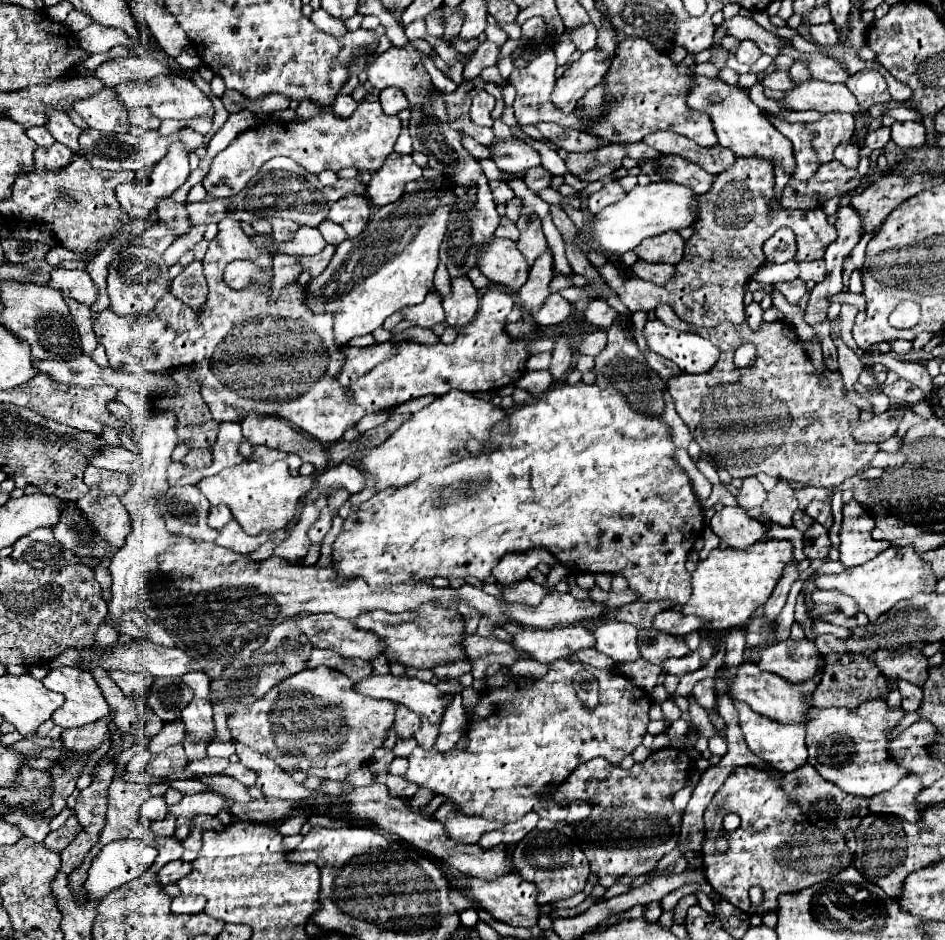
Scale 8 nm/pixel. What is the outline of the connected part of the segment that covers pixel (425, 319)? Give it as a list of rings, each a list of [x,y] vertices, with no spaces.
[[[427,295],[423,303],[403,309],[401,313],[403,313],[405,321],[411,321],[417,327],[433,327],[435,323],[443,323],[441,297],[437,297],[437,295]]]

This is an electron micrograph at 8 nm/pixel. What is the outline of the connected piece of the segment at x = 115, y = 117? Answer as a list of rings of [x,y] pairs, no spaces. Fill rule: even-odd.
[[[103,87],[91,99],[77,101],[73,109],[83,117],[89,127],[103,133],[129,133],[131,129],[127,109],[121,105],[121,101],[117,101],[117,97],[113,97],[113,93],[109,93],[107,87]]]

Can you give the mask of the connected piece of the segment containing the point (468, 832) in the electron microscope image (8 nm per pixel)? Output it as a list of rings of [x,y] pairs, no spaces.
[[[445,803],[433,813],[433,817],[447,829],[449,837],[453,837],[457,843],[475,843],[483,833],[479,817],[445,817]]]

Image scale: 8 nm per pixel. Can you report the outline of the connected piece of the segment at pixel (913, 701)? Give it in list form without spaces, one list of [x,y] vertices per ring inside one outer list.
[[[897,679],[897,689],[901,691],[901,697],[903,697],[903,709],[917,711],[919,703],[921,703],[921,687],[913,685],[905,679]]]

